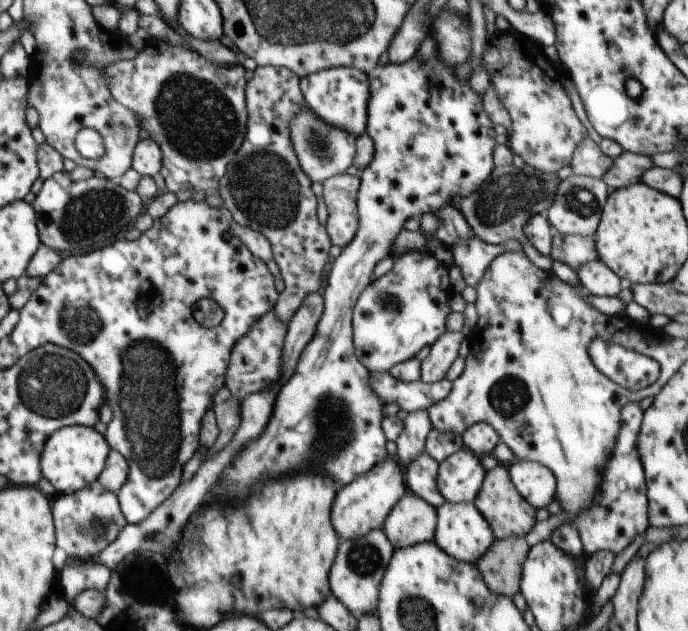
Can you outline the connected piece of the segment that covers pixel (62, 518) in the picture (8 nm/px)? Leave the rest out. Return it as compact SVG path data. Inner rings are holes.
M98 480L72 494L55 496L52 514L56 546L63 548L68 556L83 561L99 555L116 540L117 534L128 524L117 494L102 489Z

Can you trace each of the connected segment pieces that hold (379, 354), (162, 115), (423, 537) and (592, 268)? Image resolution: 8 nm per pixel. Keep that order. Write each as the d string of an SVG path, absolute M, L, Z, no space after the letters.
M426 250L408 251L393 260L392 268L362 291L353 308L351 320L353 343L358 360L370 373L383 373L415 357L424 346L432 346L446 332L450 310L449 300L454 294L448 278L448 267Z
M152 40L147 44L144 50L139 51L135 59L122 59L112 64L106 65L101 72L110 94L120 104L127 106L136 113L141 122L141 128L144 128L154 139L162 151L162 168L160 174L165 178L165 185L170 192L177 193L179 190L190 190L191 192L212 192L217 191L222 176L226 174L228 165L234 160L234 155L241 149L246 138L247 131L247 104L245 97L245 88L247 87L246 68L236 65L219 65L206 60L196 51L185 50L167 43L166 41Z
M408 490L388 513L382 529L395 549L430 542L437 529L437 508Z
M598 258L581 264L577 275L584 290L591 295L616 297L620 292L621 278Z

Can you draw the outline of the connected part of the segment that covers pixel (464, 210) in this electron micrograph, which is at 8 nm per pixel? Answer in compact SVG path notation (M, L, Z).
M526 166L524 169L498 167L480 189L460 202L460 211L465 216L472 234L490 244L506 243L510 239L523 244L526 256L543 271L552 270L553 260L550 256L540 254L522 234L526 221L534 215L546 216L547 208L554 200L554 193L561 180L556 172L542 172Z

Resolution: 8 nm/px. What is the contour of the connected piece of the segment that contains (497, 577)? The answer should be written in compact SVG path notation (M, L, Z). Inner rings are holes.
M525 537L494 539L492 546L480 557L477 567L488 588L499 595L512 597L521 587L521 574L530 546Z

